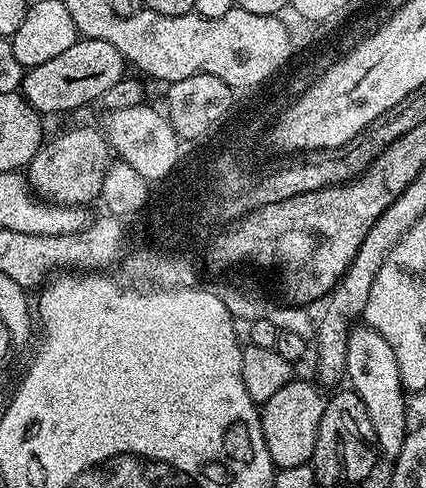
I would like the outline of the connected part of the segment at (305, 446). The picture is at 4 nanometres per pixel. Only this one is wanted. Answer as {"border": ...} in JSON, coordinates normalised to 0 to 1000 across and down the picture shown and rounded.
{"border":[[[681,779],[664,787],[664,795],[655,795],[655,803],[646,803],[646,811],[636,811],[636,820],[627,820],[610,834],[617,902],[650,963],[711,955],[732,941],[749,861],[758,861],[765,809],[754,809],[754,799],[735,783],[737,793],[725,783],[697,781]]]}

